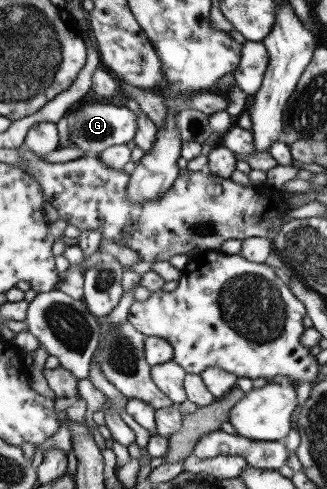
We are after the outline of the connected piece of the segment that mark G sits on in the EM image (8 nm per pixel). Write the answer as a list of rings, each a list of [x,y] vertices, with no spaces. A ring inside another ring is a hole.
[[[87,103],[75,111],[68,112],[68,140],[75,147],[89,155],[96,156],[103,149],[123,147],[133,140],[137,132],[137,117],[133,110],[125,106],[103,103]]]

